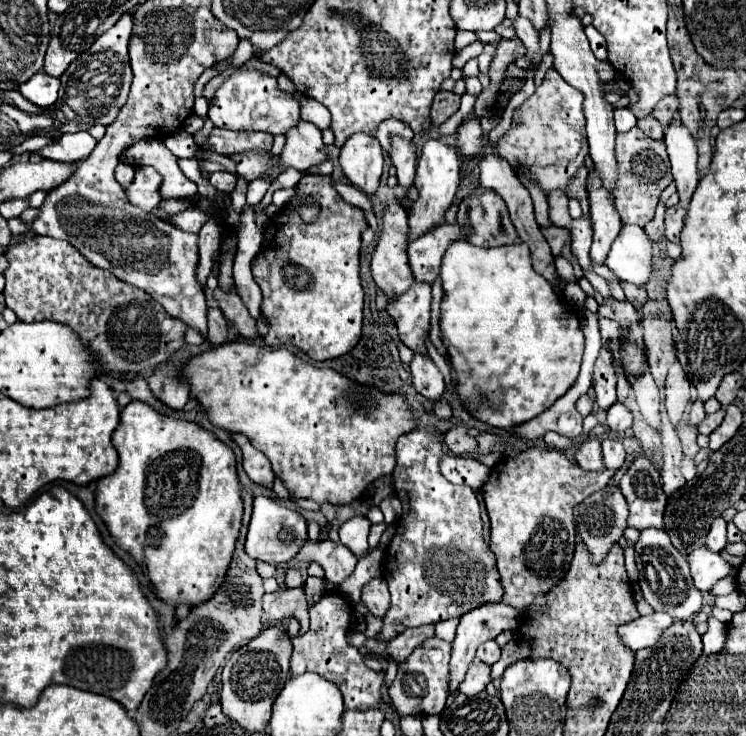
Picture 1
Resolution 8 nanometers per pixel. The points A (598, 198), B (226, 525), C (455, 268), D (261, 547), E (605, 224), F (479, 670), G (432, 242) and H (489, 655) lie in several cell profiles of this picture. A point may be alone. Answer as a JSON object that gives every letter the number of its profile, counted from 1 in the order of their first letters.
{"A":1,"B":2,"C":3,"D":4,"E":1,"F":5,"G":6,"H":7}

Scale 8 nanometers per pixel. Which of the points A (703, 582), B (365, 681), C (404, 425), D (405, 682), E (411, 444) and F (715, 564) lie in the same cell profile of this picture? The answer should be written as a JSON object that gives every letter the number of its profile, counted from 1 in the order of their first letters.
{"A":1,"B":2,"C":3,"D":4,"E":5,"F":1}

